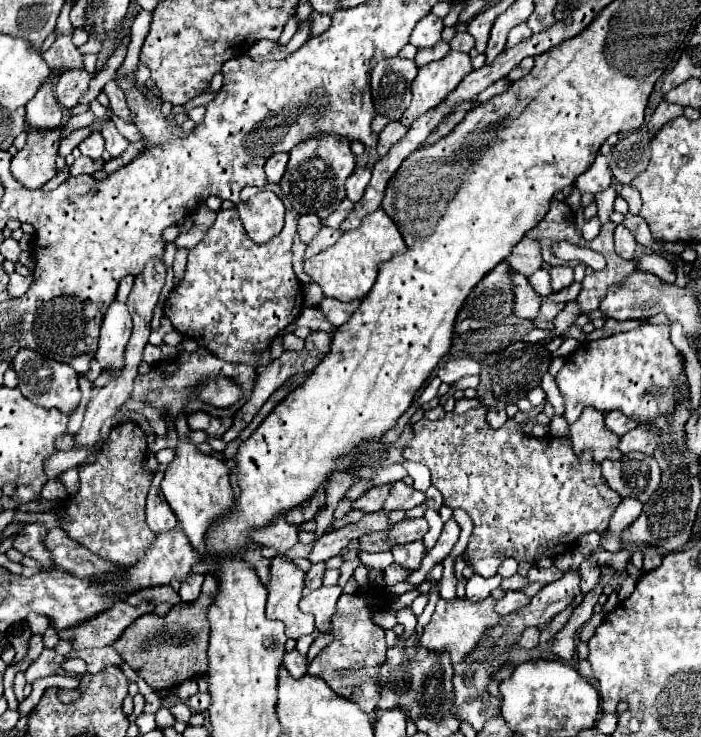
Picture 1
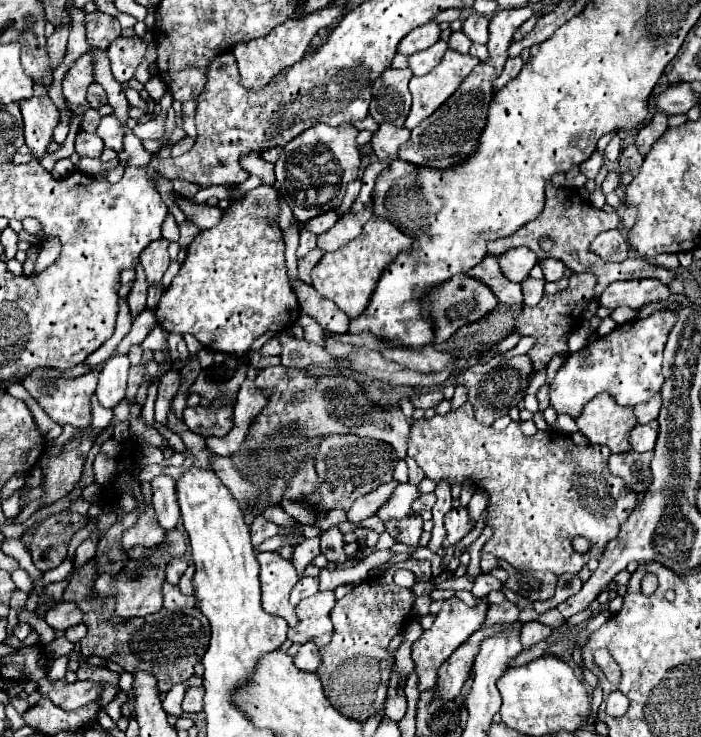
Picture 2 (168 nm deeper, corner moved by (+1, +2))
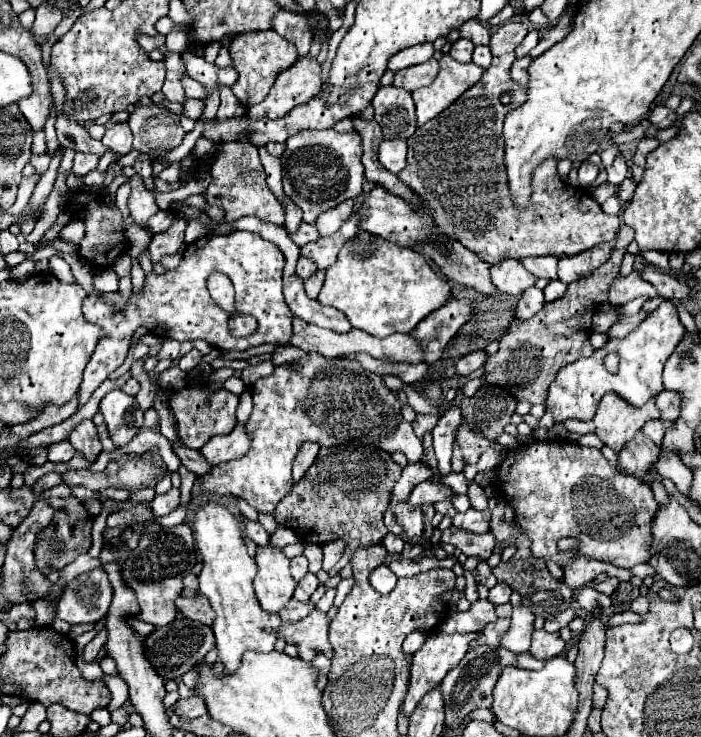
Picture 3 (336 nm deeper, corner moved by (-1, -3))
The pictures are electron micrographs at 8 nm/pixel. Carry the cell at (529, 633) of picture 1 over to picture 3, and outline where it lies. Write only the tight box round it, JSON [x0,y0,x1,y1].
[531,630,565,660]

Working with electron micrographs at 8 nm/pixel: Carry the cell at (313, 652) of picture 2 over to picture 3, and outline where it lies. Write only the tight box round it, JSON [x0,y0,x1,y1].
[311,654,331,690]

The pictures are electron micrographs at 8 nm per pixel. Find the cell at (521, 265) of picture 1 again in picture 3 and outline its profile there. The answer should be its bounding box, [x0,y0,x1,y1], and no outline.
[491,260,537,294]

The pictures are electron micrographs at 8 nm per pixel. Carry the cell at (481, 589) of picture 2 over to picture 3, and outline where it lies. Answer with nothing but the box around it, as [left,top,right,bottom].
[489,584,513,606]

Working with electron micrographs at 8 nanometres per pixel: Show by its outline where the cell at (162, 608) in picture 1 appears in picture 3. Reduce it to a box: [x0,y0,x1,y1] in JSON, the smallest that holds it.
[177,594,213,626]

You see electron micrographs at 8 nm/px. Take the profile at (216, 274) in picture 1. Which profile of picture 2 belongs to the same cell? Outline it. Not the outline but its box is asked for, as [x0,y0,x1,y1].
[157,185,301,359]

